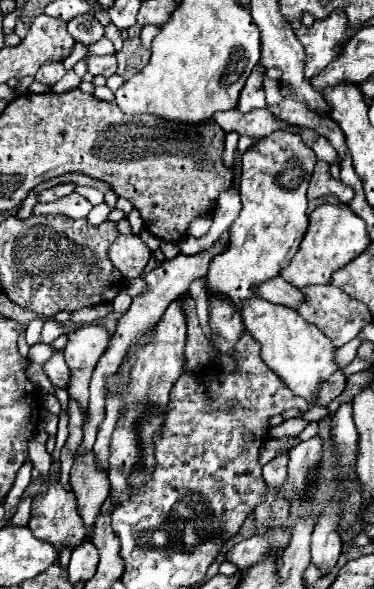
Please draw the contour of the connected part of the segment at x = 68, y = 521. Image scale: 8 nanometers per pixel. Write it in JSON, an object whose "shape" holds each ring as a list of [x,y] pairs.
{"shape":[[[50,471],[50,481],[48,481],[48,491],[44,495],[36,495],[32,499],[32,517],[28,523],[30,531],[44,539],[50,541],[52,545],[56,545],[56,549],[60,551],[64,545],[72,545],[76,547],[76,543],[82,543],[84,537],[84,527],[82,527],[82,519],[76,511],[76,495],[72,491],[66,491],[64,485],[60,483],[60,477],[56,477]]]}

